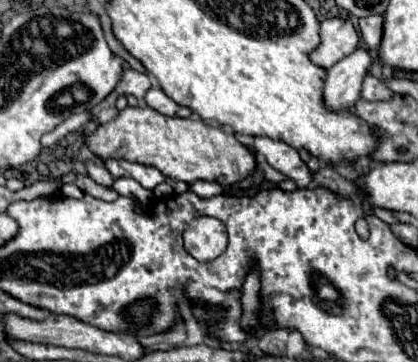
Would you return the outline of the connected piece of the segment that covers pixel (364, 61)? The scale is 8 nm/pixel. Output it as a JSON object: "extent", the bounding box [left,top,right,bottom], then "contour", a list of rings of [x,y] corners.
{"extent":[323,47,371,111],"contour":[[[359,47],[327,71],[323,87],[323,103],[329,111],[347,111],[361,99],[361,81],[371,65],[369,53]]]}

